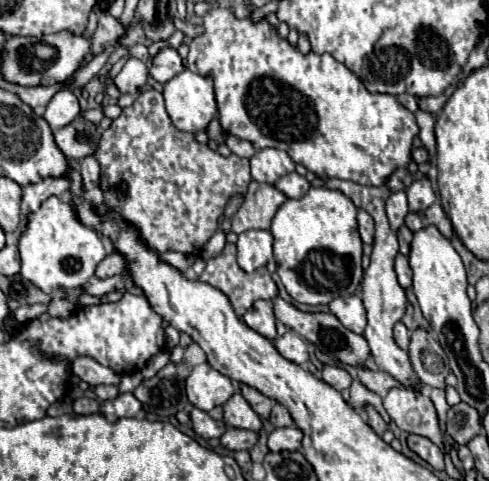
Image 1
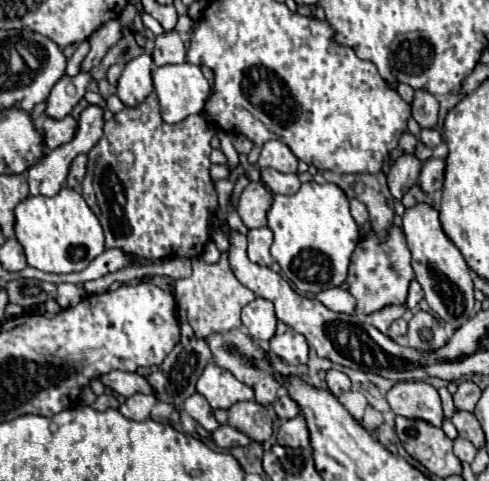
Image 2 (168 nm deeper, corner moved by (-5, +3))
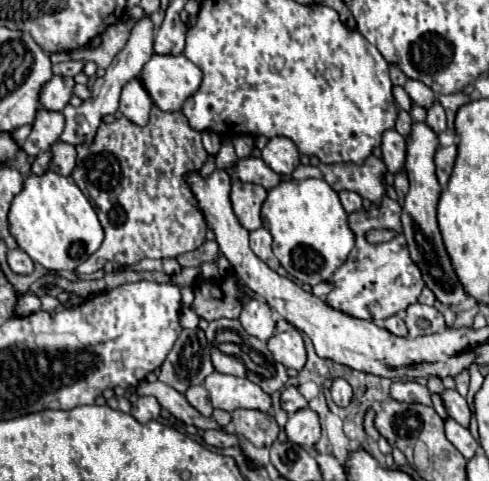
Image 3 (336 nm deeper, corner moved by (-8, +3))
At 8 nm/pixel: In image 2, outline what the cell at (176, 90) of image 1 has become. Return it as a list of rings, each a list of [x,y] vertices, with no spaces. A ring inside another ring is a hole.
[[[189,62],[155,68],[153,70],[153,86],[155,86],[155,92],[159,96],[163,120],[169,122],[169,124],[177,124],[181,120],[185,120],[187,116],[201,114],[207,100],[209,100],[209,94],[211,94],[209,82],[205,80],[201,68],[195,66],[195,64],[189,64]]]

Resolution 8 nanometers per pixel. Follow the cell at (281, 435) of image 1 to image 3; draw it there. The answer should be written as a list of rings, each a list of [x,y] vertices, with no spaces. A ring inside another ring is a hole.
[[[302,408],[294,414],[290,414],[284,430],[286,430],[286,436],[290,442],[300,444],[304,448],[310,448],[320,440],[318,414],[310,408]]]

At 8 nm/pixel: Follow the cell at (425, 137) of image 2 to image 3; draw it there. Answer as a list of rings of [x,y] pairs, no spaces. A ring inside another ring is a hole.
[[[434,100],[434,104],[428,108],[428,118],[426,124],[434,130],[434,132],[444,132],[446,130],[446,114],[444,108],[438,100]]]

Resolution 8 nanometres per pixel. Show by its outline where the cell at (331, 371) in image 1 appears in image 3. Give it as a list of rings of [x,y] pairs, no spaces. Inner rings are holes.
[[[342,378],[332,380],[330,392],[332,392],[332,400],[334,400],[336,406],[342,406],[342,408],[344,408],[344,406],[348,406],[350,400],[352,400],[352,388],[350,388],[350,384],[348,384],[346,380],[342,380]]]

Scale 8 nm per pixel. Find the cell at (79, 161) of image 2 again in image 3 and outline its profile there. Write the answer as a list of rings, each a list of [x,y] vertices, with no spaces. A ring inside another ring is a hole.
[[[58,140],[56,144],[52,144],[50,148],[52,152],[52,160],[48,164],[48,168],[52,172],[58,172],[62,176],[70,176],[76,164],[76,150],[72,144],[64,144],[62,140]]]

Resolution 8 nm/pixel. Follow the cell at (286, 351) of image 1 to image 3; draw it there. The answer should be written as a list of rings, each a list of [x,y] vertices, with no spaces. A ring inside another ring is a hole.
[[[290,328],[288,332],[282,332],[282,334],[274,334],[268,340],[268,348],[274,354],[274,358],[282,362],[286,368],[302,370],[302,366],[306,364],[304,340],[296,328]]]

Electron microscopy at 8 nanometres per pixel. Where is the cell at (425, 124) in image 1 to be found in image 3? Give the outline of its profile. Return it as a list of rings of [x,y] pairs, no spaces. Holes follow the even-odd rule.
[[[408,78],[406,84],[404,84],[404,90],[408,92],[408,96],[410,96],[418,106],[424,106],[424,108],[428,108],[428,106],[432,104],[432,100],[434,100],[434,92],[432,92],[426,84],[420,84],[418,80]]]

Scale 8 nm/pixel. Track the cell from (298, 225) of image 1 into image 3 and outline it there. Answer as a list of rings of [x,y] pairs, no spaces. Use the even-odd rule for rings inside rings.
[[[282,180],[276,188],[268,190],[260,214],[262,224],[274,238],[274,256],[292,278],[308,286],[330,280],[332,272],[344,264],[354,246],[348,214],[338,194],[324,180]]]

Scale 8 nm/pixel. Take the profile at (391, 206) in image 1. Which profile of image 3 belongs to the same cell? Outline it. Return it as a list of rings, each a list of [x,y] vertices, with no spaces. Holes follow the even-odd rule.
[[[390,128],[382,136],[382,160],[386,168],[394,174],[404,170],[404,158],[406,158],[406,144],[404,136],[396,132],[396,128]]]

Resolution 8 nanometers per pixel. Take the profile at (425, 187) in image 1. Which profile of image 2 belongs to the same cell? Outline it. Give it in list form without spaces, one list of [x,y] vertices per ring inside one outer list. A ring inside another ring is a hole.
[[[429,158],[423,164],[419,184],[425,194],[435,194],[443,188],[443,170],[445,170],[445,162],[439,158]]]

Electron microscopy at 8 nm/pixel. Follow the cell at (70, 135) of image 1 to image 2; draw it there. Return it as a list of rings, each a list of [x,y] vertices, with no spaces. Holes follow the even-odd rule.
[[[67,116],[63,120],[47,118],[43,126],[43,134],[45,134],[45,144],[49,150],[59,148],[61,144],[67,144],[69,140],[73,140],[73,136],[77,134],[77,118],[73,116]]]

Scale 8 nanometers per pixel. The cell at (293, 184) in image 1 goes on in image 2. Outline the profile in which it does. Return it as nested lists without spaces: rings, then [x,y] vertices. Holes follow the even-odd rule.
[[[261,168],[261,178],[273,194],[293,194],[301,188],[301,180],[297,174],[283,174],[273,168]]]

